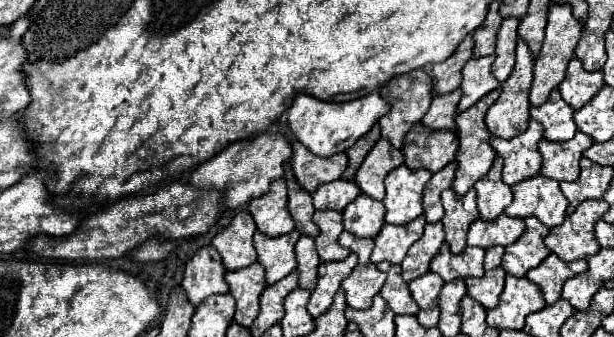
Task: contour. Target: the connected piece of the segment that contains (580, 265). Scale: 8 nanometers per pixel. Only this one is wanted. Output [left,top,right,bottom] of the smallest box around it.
[526,254,588,304]

